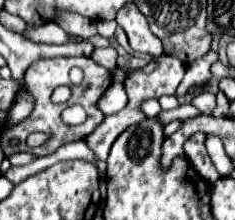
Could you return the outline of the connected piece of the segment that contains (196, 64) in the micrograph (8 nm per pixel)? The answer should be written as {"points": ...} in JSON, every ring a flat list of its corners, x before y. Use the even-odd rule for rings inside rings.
{"points":[[209,51,205,57,193,61,193,63,187,67,187,73,185,73,185,77,183,77,177,93,179,93,179,95,185,95,185,91,187,91,189,85,195,85,197,81,201,83,203,79,205,79,205,81,211,79,209,67,211,67,215,61,217,61,217,53,215,53,215,51]]}

